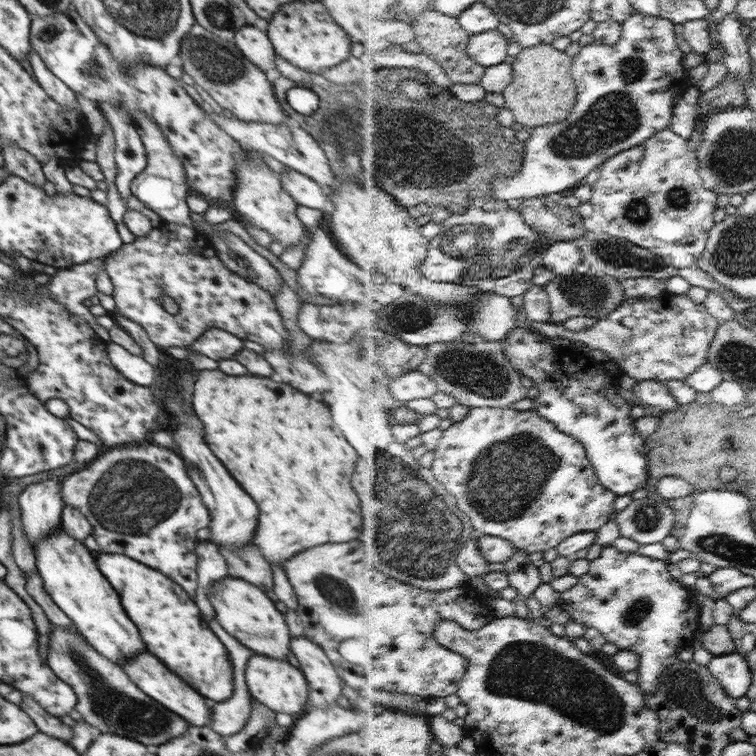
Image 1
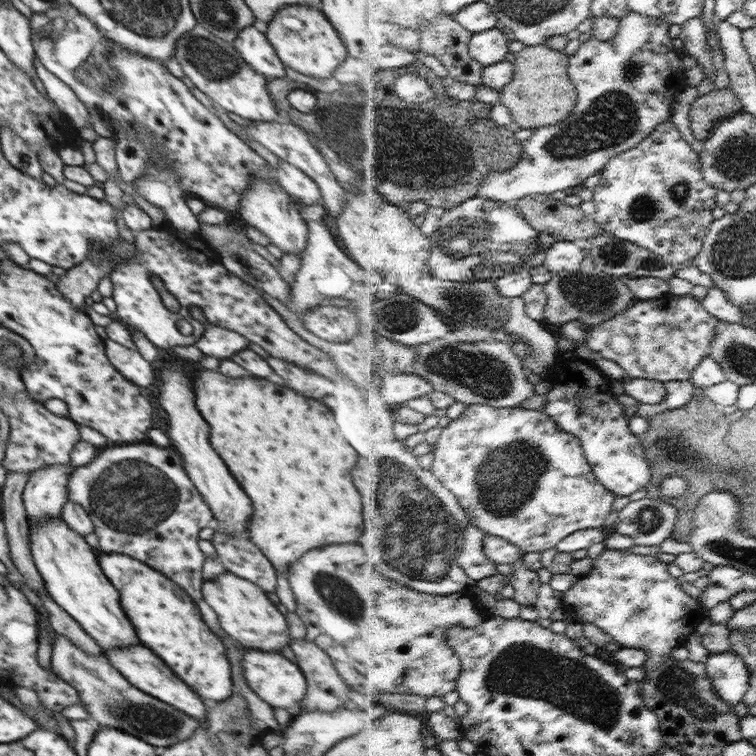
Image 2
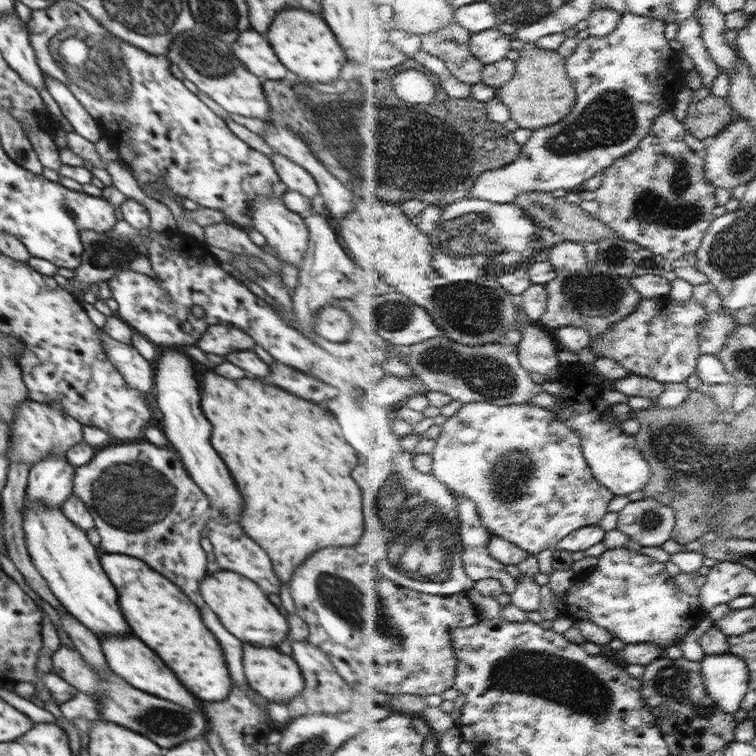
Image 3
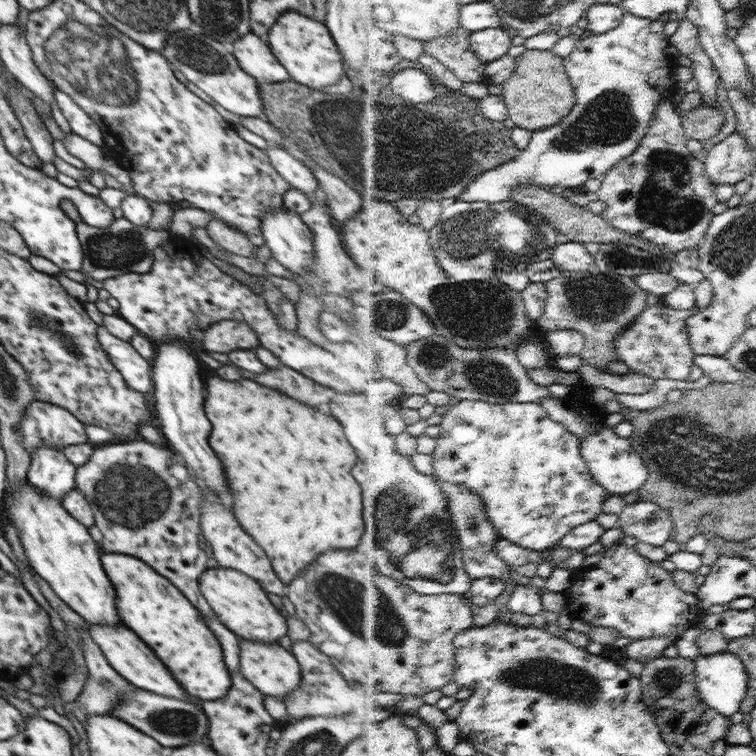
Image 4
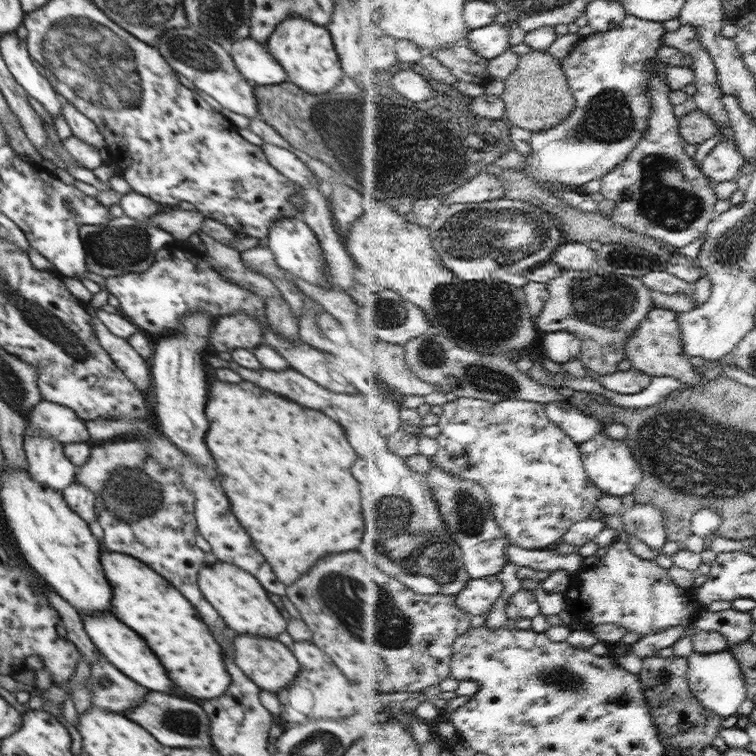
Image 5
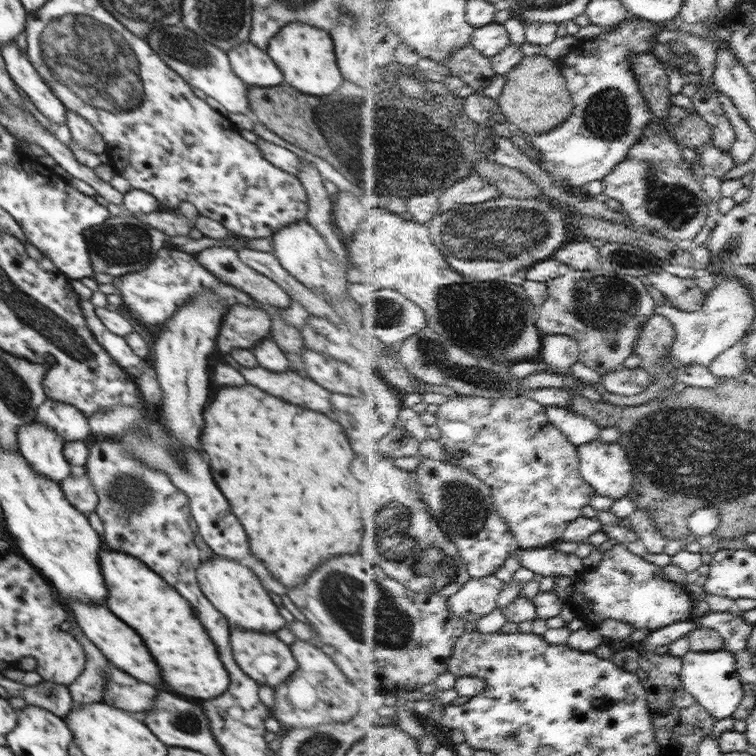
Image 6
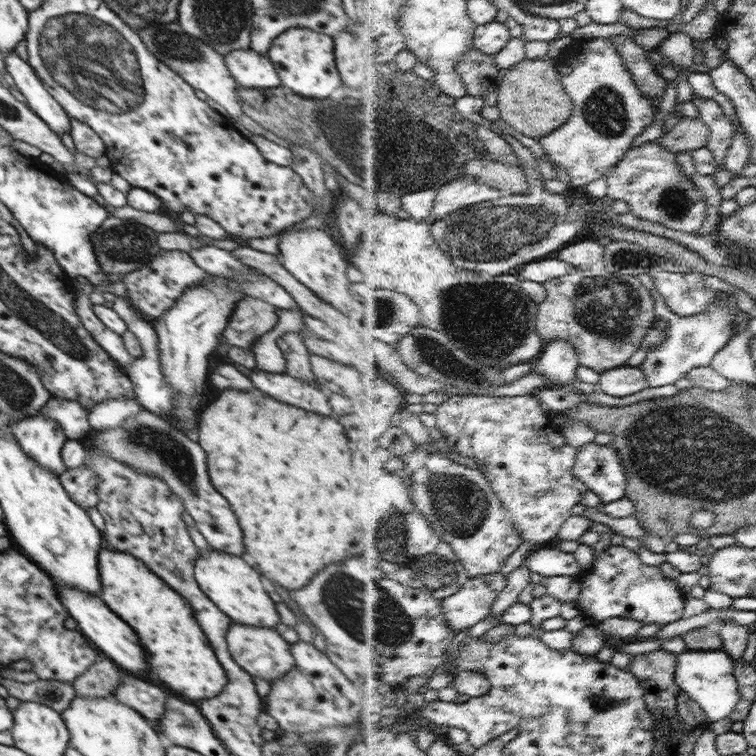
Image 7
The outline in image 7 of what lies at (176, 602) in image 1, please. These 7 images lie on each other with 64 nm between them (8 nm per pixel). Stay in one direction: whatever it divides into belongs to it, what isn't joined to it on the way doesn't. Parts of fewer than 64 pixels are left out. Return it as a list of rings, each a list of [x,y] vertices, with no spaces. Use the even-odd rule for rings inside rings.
[[[103,548],[98,562],[102,576],[102,600],[134,628],[146,648],[152,672],[170,690],[188,698],[206,700],[218,696],[228,678],[186,600],[130,554]]]

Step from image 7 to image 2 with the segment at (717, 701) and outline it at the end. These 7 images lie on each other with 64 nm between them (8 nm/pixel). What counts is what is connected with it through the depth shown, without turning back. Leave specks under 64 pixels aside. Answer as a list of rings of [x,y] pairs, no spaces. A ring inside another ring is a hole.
[[[735,651],[710,656],[708,673],[715,680],[716,689],[732,705],[745,702],[751,690],[752,671],[747,660]]]

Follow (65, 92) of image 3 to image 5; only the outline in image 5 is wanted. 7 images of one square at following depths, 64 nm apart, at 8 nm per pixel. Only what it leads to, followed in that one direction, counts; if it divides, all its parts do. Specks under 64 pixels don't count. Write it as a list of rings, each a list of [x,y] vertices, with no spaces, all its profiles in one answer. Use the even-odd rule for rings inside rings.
[[[58,95],[58,100],[62,104],[62,116],[66,119],[68,126],[71,128],[71,134],[78,137],[78,139],[100,149],[106,147],[104,137],[98,130],[98,127],[84,116],[72,103],[68,103],[68,99],[62,95]]]

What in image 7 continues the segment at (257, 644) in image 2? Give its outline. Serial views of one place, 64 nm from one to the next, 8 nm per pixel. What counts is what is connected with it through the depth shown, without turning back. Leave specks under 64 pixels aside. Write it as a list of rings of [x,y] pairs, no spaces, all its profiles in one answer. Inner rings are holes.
[[[206,548],[200,551],[194,564],[194,578],[197,580],[202,592],[234,622],[234,624],[246,624],[246,626],[258,626],[258,628],[272,628],[281,626],[280,615],[276,611],[276,605],[268,590],[263,586],[260,572],[254,572],[246,564],[244,558],[238,558],[226,552],[218,552],[214,548]]]

